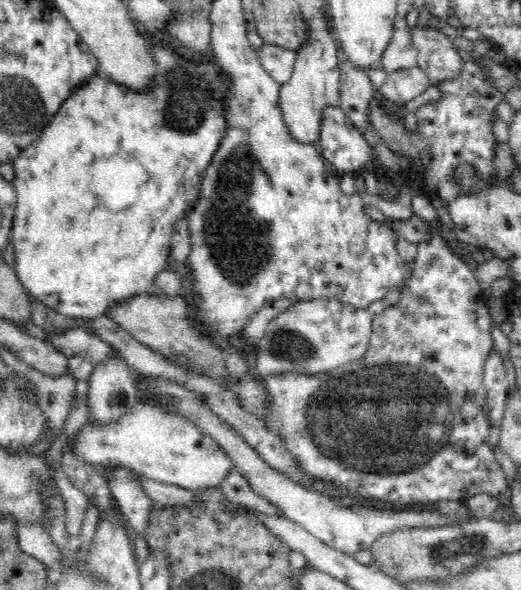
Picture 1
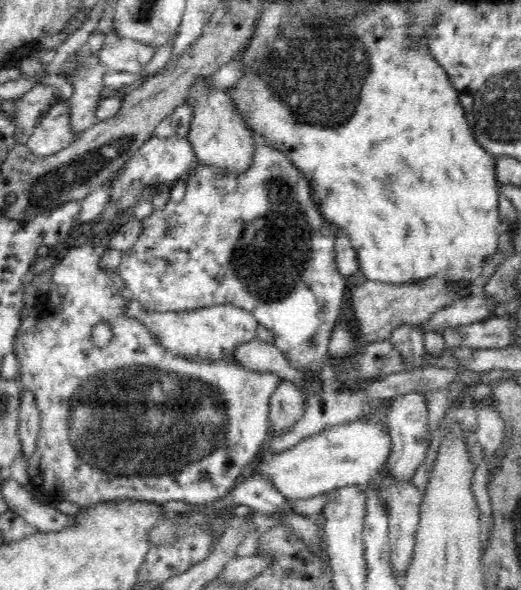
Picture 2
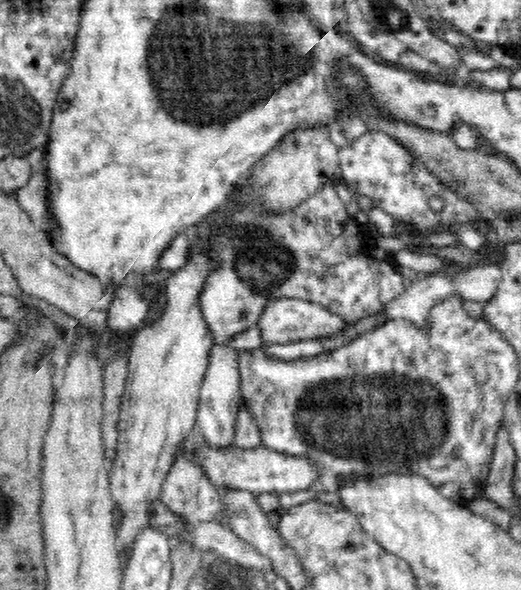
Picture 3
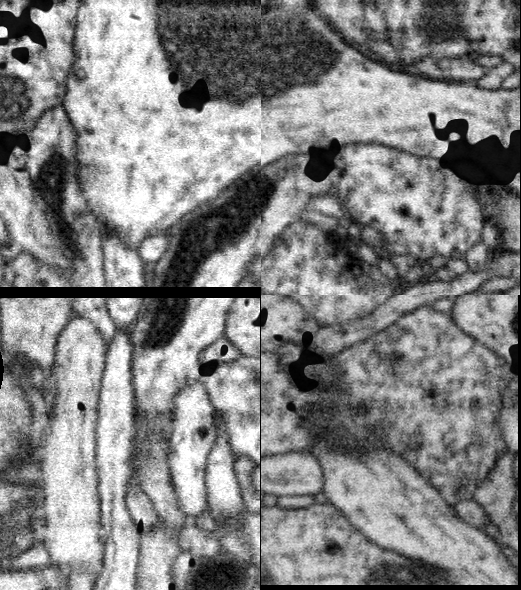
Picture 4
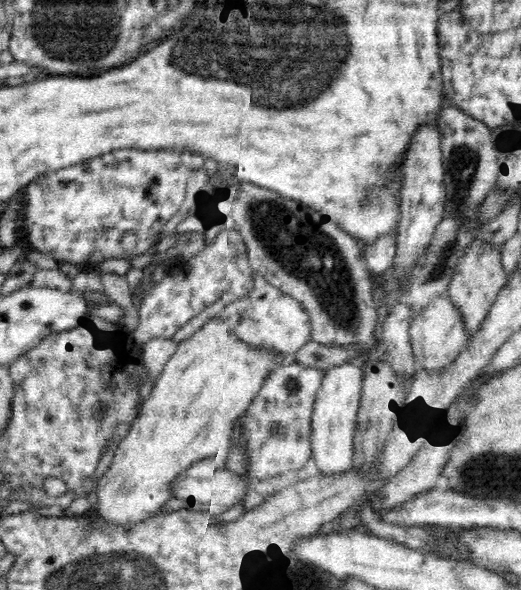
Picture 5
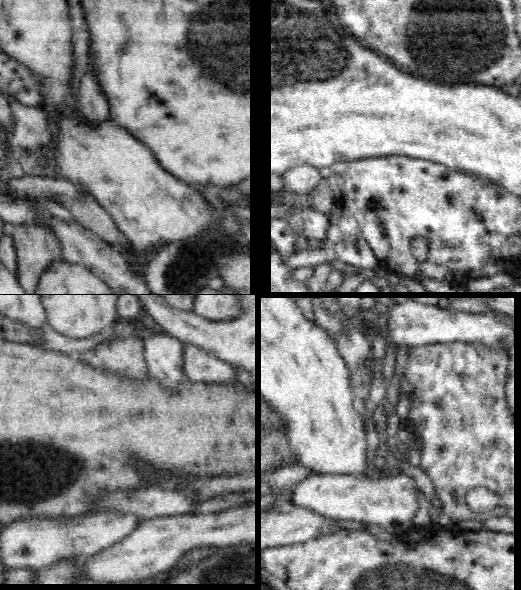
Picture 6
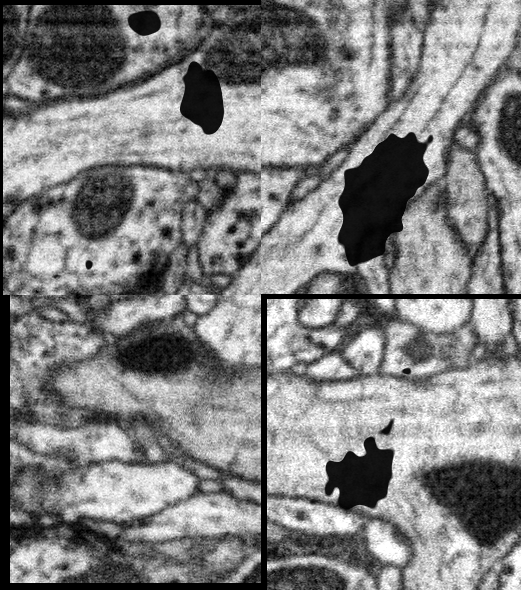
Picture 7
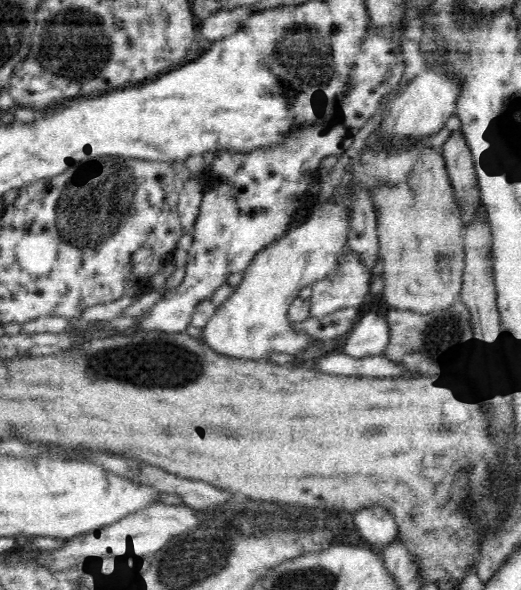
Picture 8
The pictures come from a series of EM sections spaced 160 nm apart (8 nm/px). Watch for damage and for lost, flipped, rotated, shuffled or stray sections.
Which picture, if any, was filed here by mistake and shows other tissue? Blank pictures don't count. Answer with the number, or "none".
none

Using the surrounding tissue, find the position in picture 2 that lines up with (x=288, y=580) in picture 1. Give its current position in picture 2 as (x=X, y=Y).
(x=232, y=580)

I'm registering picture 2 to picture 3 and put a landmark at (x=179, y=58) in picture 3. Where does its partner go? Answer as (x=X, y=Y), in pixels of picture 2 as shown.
(x=335, y=52)

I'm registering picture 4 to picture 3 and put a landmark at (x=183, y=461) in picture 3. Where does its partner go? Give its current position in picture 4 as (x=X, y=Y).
(x=176, y=469)

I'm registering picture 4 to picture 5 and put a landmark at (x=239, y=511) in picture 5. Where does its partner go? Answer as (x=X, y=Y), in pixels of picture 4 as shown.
(x=277, y=498)

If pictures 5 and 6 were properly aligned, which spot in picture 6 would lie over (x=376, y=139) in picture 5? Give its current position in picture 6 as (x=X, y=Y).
(x=133, y=131)

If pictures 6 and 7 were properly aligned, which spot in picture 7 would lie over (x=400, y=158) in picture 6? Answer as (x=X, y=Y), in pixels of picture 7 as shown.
(x=133, y=167)

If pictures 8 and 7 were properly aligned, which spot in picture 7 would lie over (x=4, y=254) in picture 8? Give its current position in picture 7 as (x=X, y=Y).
(x=7, y=259)

